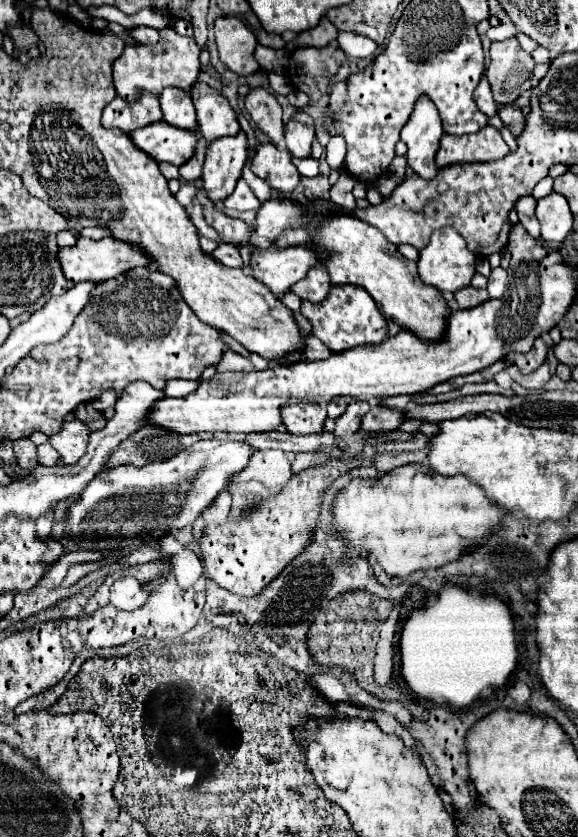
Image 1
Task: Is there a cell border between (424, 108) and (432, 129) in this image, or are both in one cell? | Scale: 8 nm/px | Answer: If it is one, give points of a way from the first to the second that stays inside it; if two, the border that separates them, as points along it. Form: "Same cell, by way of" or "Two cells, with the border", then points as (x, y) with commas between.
Same cell, by way of (430, 119)

